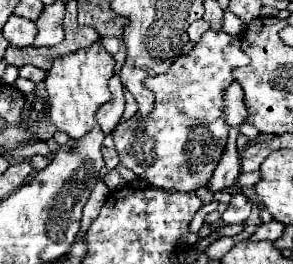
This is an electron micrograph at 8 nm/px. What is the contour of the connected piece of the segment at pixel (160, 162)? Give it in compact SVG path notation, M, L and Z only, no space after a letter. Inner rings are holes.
M207 31L195 45L189 55L181 55L175 59L173 67L157 77L147 79L147 87L155 93L155 109L149 113L143 121L137 121L135 117L129 121L123 121L113 131L115 149L119 153L119 163L127 169L131 169L137 177L145 179L153 187L169 189L169 191L195 191L197 187L205 185L211 175L213 167L217 163L217 155L221 155L227 139L227 121L223 113L223 91L233 83L231 71L235 67L243 67L249 63L249 57L241 51L241 37L227 35L225 31L213 33Z

